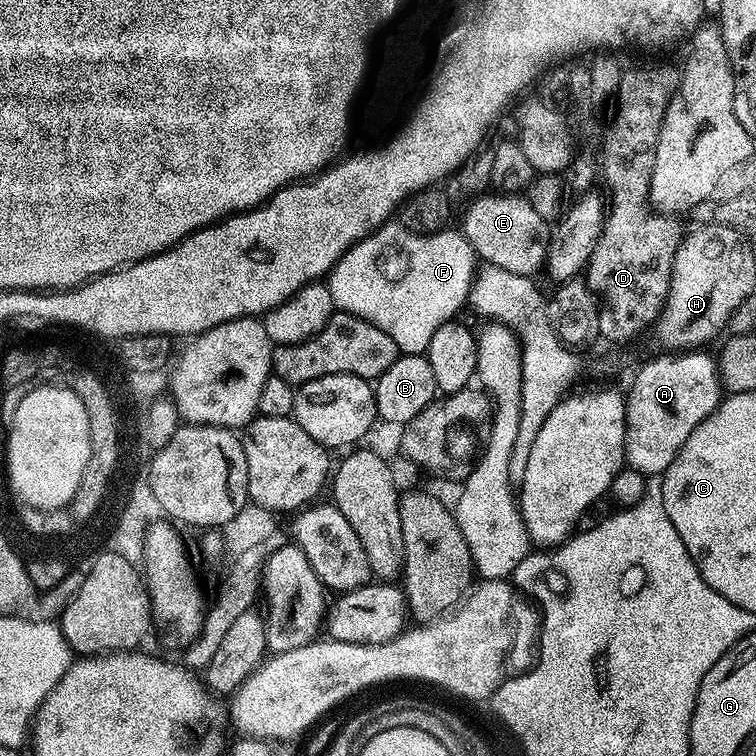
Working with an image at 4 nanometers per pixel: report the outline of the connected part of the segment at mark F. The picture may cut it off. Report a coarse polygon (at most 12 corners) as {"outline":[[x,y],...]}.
{"outline":[[399,222],[348,249],[333,305],[405,356],[469,303],[463,231]]}

